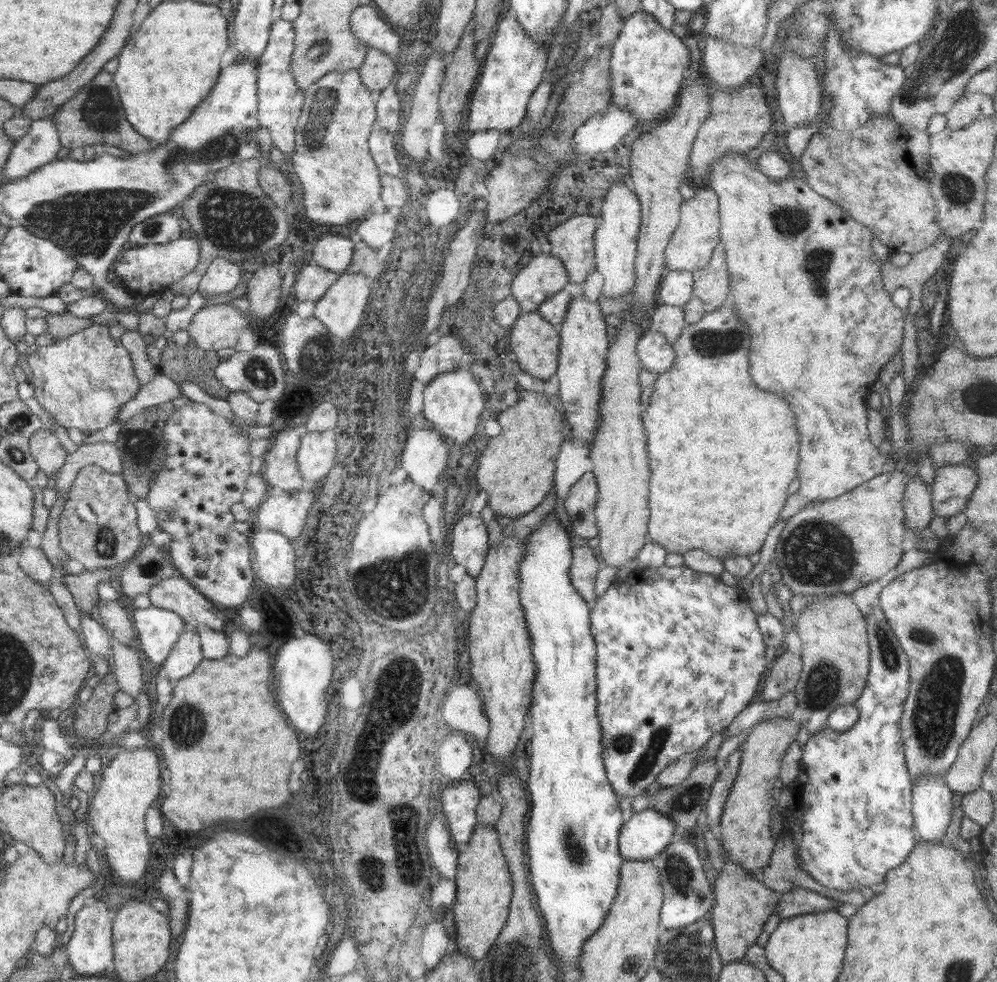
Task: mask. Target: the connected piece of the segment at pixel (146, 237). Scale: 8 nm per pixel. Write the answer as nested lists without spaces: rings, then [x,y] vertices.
[[[170,213],[156,214],[132,228],[128,246],[166,244],[183,235],[176,216]]]

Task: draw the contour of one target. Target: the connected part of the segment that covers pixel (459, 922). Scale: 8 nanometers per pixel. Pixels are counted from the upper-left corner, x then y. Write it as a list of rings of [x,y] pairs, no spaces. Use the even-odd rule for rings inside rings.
[[[477,823],[474,833],[465,847],[459,849],[457,873],[455,876],[457,886],[457,901],[454,903],[454,920],[457,926],[457,952],[476,960],[484,960],[490,946],[496,942],[508,918],[510,903],[513,895],[512,875],[498,840],[498,833],[493,826],[484,826]]]

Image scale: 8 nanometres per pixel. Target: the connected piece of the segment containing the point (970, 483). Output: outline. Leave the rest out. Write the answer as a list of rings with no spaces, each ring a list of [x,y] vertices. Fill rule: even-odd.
[[[970,463],[947,464],[936,468],[934,483],[929,486],[935,514],[950,518],[964,512],[977,482],[978,476]]]

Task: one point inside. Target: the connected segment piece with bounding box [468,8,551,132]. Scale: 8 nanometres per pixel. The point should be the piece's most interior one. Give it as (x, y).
(513, 67)

